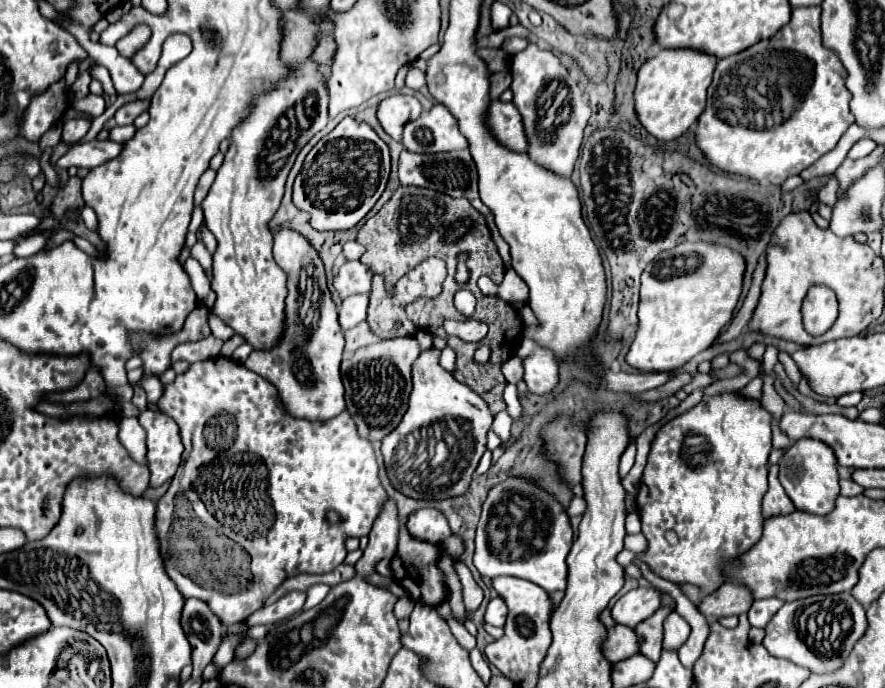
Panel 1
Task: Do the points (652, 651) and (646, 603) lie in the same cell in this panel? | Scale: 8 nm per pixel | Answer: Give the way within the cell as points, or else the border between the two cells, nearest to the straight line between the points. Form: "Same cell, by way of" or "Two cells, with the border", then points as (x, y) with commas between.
Two cells, with the border (635, 628), (641, 621), (652, 617), (655, 611), (662, 606)

